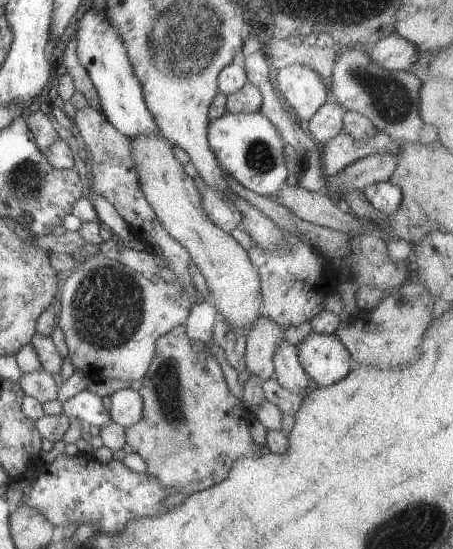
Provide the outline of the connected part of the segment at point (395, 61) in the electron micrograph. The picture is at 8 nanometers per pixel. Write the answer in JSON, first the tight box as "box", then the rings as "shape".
{"box":[370,33,419,72],"shape":[[[393,33],[377,41],[370,56],[373,61],[389,71],[406,72],[419,61],[419,53],[414,43]]]}

